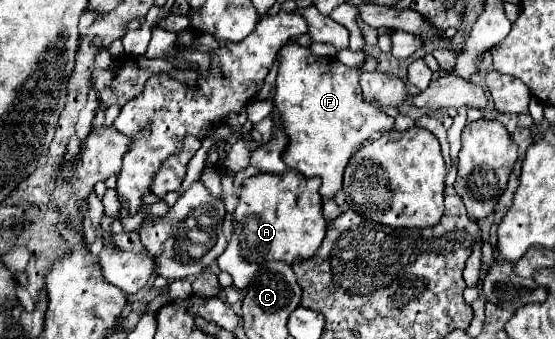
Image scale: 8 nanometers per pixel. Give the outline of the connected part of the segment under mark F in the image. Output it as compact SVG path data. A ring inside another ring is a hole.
M287 42L277 54L277 86L275 86L275 112L283 120L289 136L289 148L283 162L301 172L303 176L321 178L321 196L333 198L341 190L343 170L357 144L375 136L377 132L391 130L393 118L363 100L359 88L359 70L347 68L335 58L315 56L309 48L297 42Z

